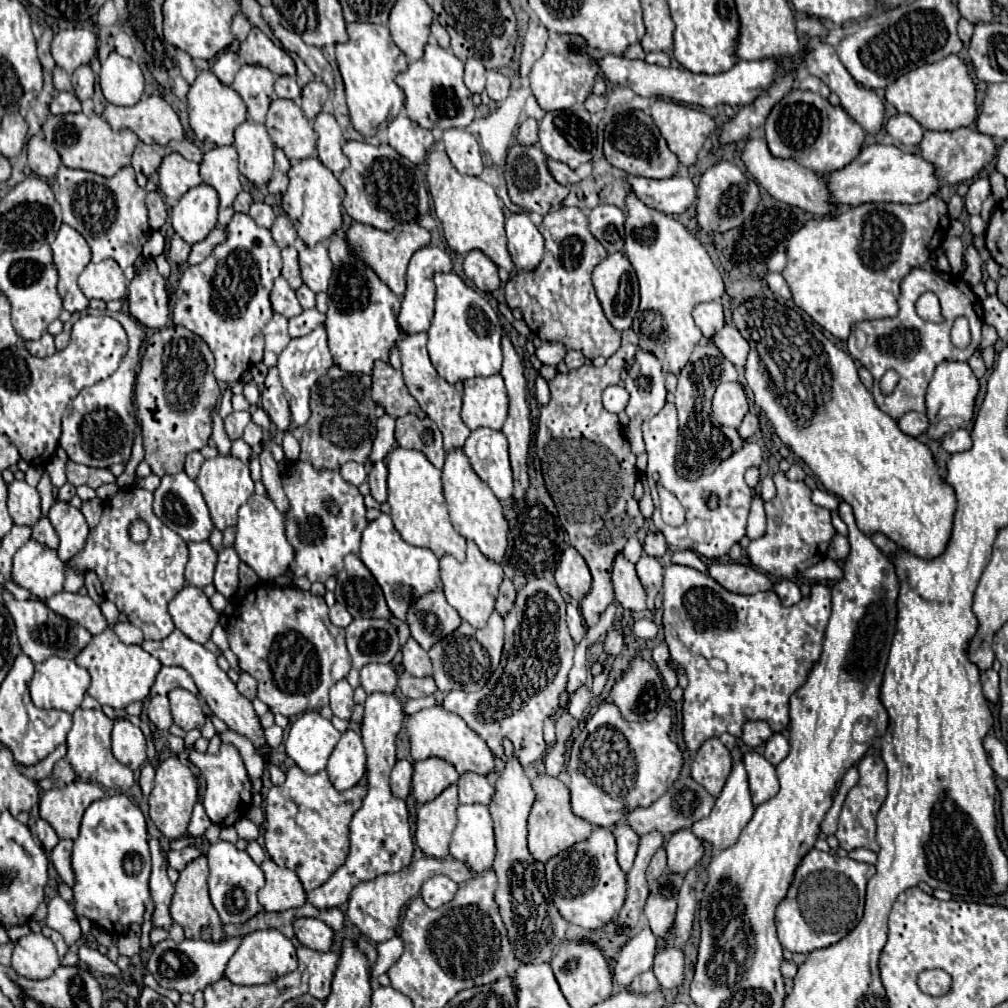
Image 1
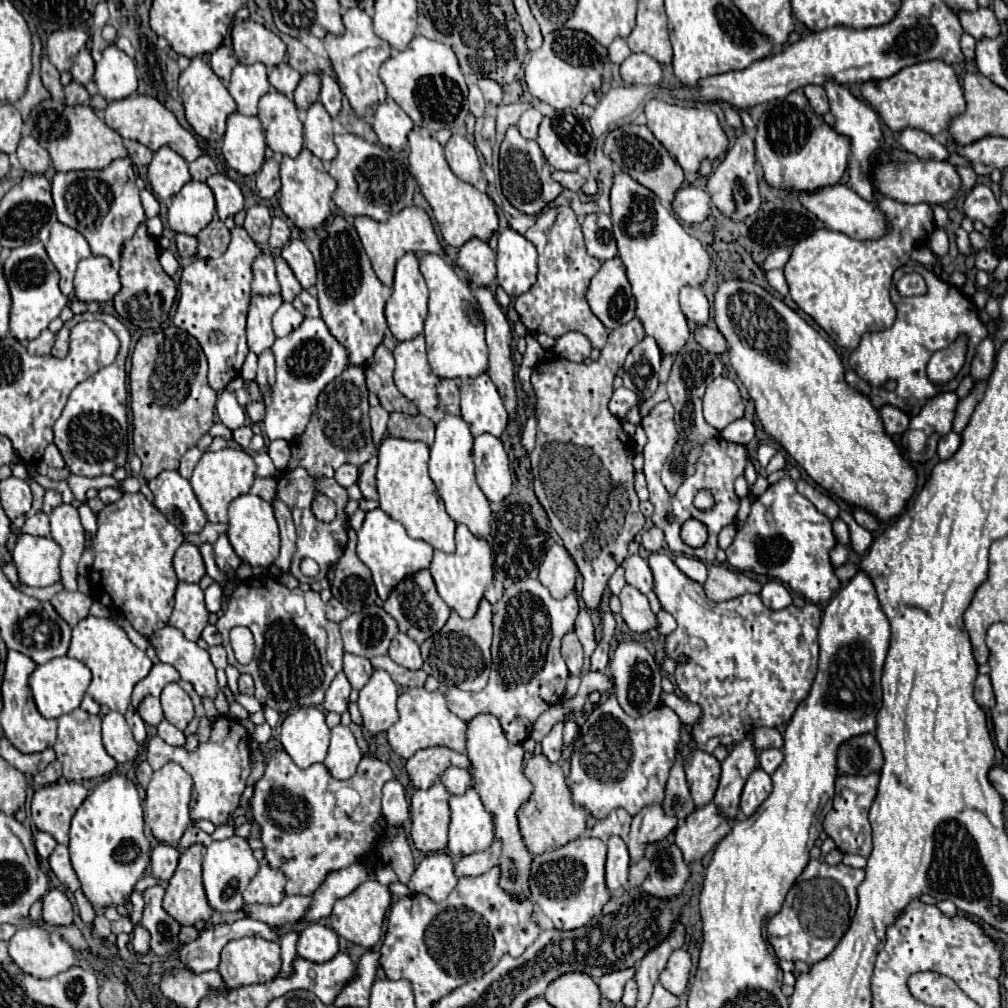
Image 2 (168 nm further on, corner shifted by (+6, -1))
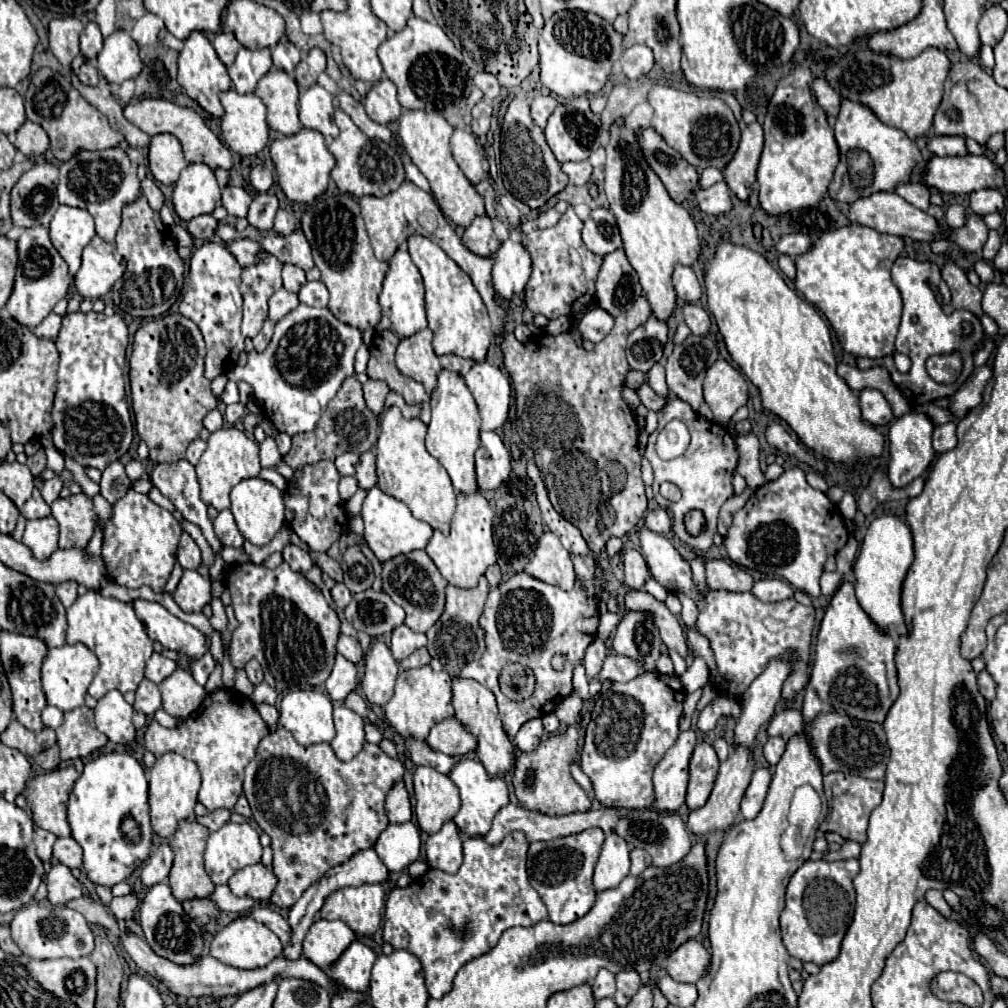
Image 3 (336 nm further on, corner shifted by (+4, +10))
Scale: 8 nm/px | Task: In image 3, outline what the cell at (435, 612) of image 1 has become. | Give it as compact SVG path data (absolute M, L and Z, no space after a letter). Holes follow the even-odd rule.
M415 550L383 564L383 590L405 610L405 624L415 632L427 632L441 618L445 610L445 586L447 580L425 550Z

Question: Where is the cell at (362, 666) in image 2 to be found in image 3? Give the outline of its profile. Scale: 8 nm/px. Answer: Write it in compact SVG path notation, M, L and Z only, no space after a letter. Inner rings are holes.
M339 636L339 642L337 642L337 652L343 654L347 660L351 660L353 664L357 664L363 656L363 650L359 646L359 640L351 638L351 636Z

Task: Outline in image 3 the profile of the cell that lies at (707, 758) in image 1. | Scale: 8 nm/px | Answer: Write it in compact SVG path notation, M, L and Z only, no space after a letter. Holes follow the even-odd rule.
M699 742L693 750L689 762L689 786L687 786L687 806L689 810L701 808L711 794L719 772L719 758L711 744Z

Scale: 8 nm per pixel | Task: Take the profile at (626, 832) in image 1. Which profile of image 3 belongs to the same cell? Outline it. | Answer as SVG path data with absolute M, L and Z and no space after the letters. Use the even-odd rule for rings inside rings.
M611 832L605 838L599 862L595 866L593 876L595 890L603 892L607 888L615 888L627 874L629 874L629 846L617 832Z

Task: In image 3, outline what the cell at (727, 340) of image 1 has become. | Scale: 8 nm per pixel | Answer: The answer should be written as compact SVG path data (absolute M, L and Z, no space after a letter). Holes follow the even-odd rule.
M685 304L683 306L683 318L685 318L685 324L691 328L691 332L697 336L705 336L711 328L709 314L697 304Z

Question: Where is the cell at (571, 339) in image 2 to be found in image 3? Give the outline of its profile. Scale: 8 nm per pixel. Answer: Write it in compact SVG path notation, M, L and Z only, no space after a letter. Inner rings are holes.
M593 308L571 328L575 328L583 340L601 342L613 328L613 316L609 312L605 312L603 308Z

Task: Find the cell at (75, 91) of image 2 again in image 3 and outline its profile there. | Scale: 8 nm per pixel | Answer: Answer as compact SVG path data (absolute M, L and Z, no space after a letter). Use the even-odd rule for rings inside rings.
M85 62L81 68L79 68L79 80L83 82L83 84L87 84L87 86L97 86L97 82L99 82L99 72L97 72L97 68L95 68L95 64L93 62Z

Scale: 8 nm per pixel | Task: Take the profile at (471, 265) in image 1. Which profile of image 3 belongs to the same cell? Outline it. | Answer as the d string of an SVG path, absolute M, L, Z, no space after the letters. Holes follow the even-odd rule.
M477 216L469 228L465 228L461 242L467 250L481 258L491 258L499 248L499 238L493 232L493 224L489 216Z

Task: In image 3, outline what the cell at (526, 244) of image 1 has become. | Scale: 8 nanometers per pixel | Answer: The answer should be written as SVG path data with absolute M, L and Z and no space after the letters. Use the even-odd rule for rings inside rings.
M507 238L493 258L493 288L497 296L509 300L513 294L521 294L525 284L529 282L531 272L533 272L533 260L527 246L523 242L513 242L511 238Z

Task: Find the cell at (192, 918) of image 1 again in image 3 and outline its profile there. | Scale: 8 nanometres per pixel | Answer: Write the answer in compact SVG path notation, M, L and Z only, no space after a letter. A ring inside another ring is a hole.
M183 822L173 836L171 846L175 850L175 862L169 874L169 886L175 900L209 898L215 890L209 874L203 866L203 852L209 832L197 822Z

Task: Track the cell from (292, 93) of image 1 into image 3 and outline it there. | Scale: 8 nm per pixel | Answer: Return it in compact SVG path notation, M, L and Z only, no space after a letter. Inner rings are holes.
M287 36L279 40L279 44L271 50L271 54L273 54L273 66L277 70L293 74L295 66L299 64L299 50L287 40Z

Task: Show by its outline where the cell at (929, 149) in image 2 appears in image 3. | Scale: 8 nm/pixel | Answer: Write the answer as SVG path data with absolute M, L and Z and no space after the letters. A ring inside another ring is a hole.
M929 136L927 148L937 156L965 156L965 138L961 136Z

